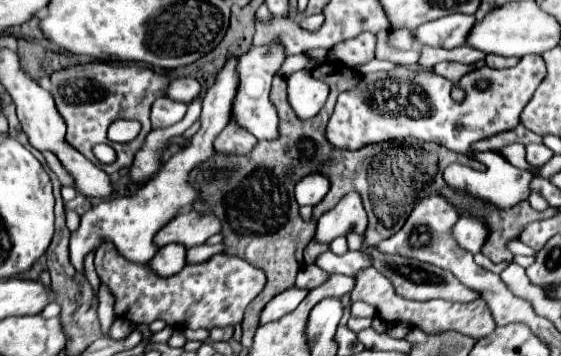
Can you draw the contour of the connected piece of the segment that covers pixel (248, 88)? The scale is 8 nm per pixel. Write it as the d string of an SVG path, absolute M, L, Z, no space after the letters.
M274 44L264 48L250 48L244 56L240 56L236 66L236 72L240 74L240 86L232 102L232 122L236 122L236 126L240 126L242 130L248 130L258 140L268 140L278 136L278 114L272 102L268 100L268 92L272 78L282 62L284 62L284 50L278 44Z

